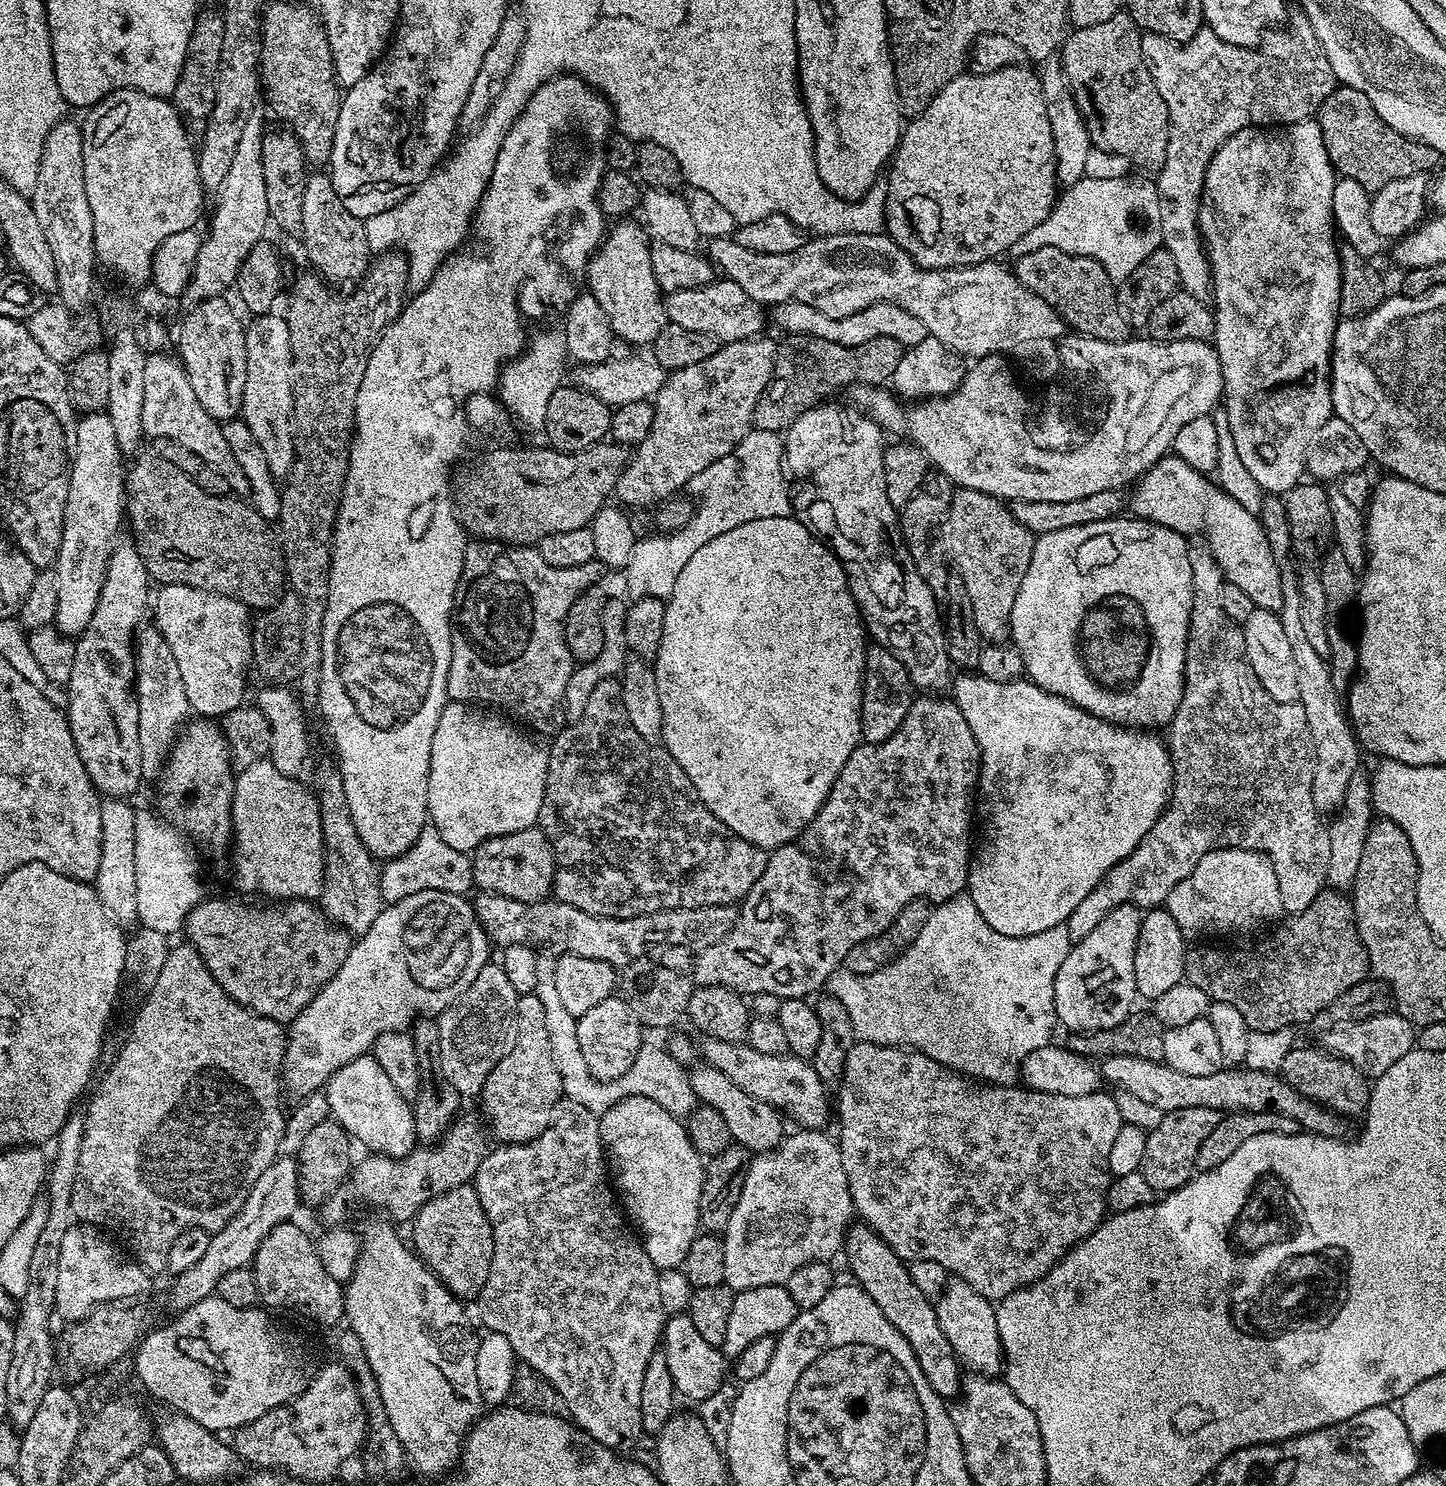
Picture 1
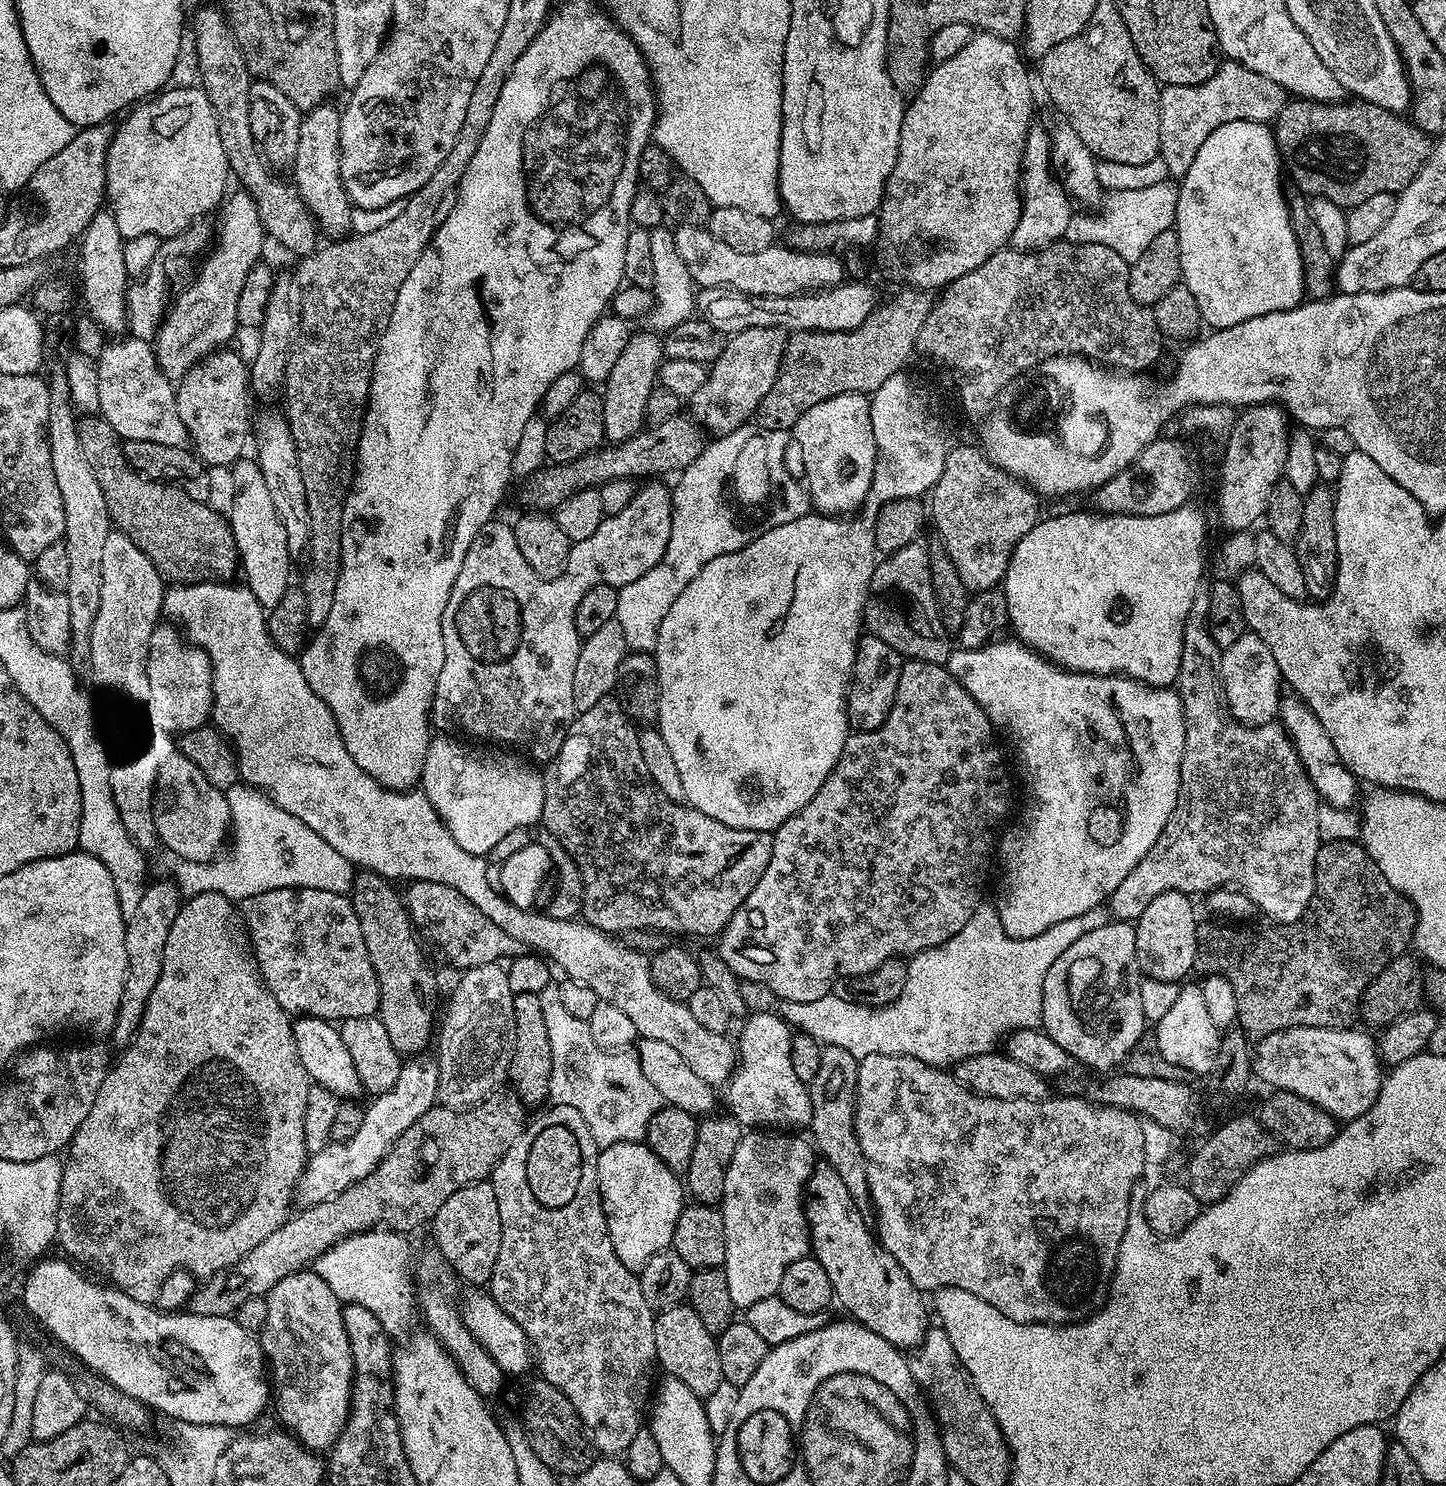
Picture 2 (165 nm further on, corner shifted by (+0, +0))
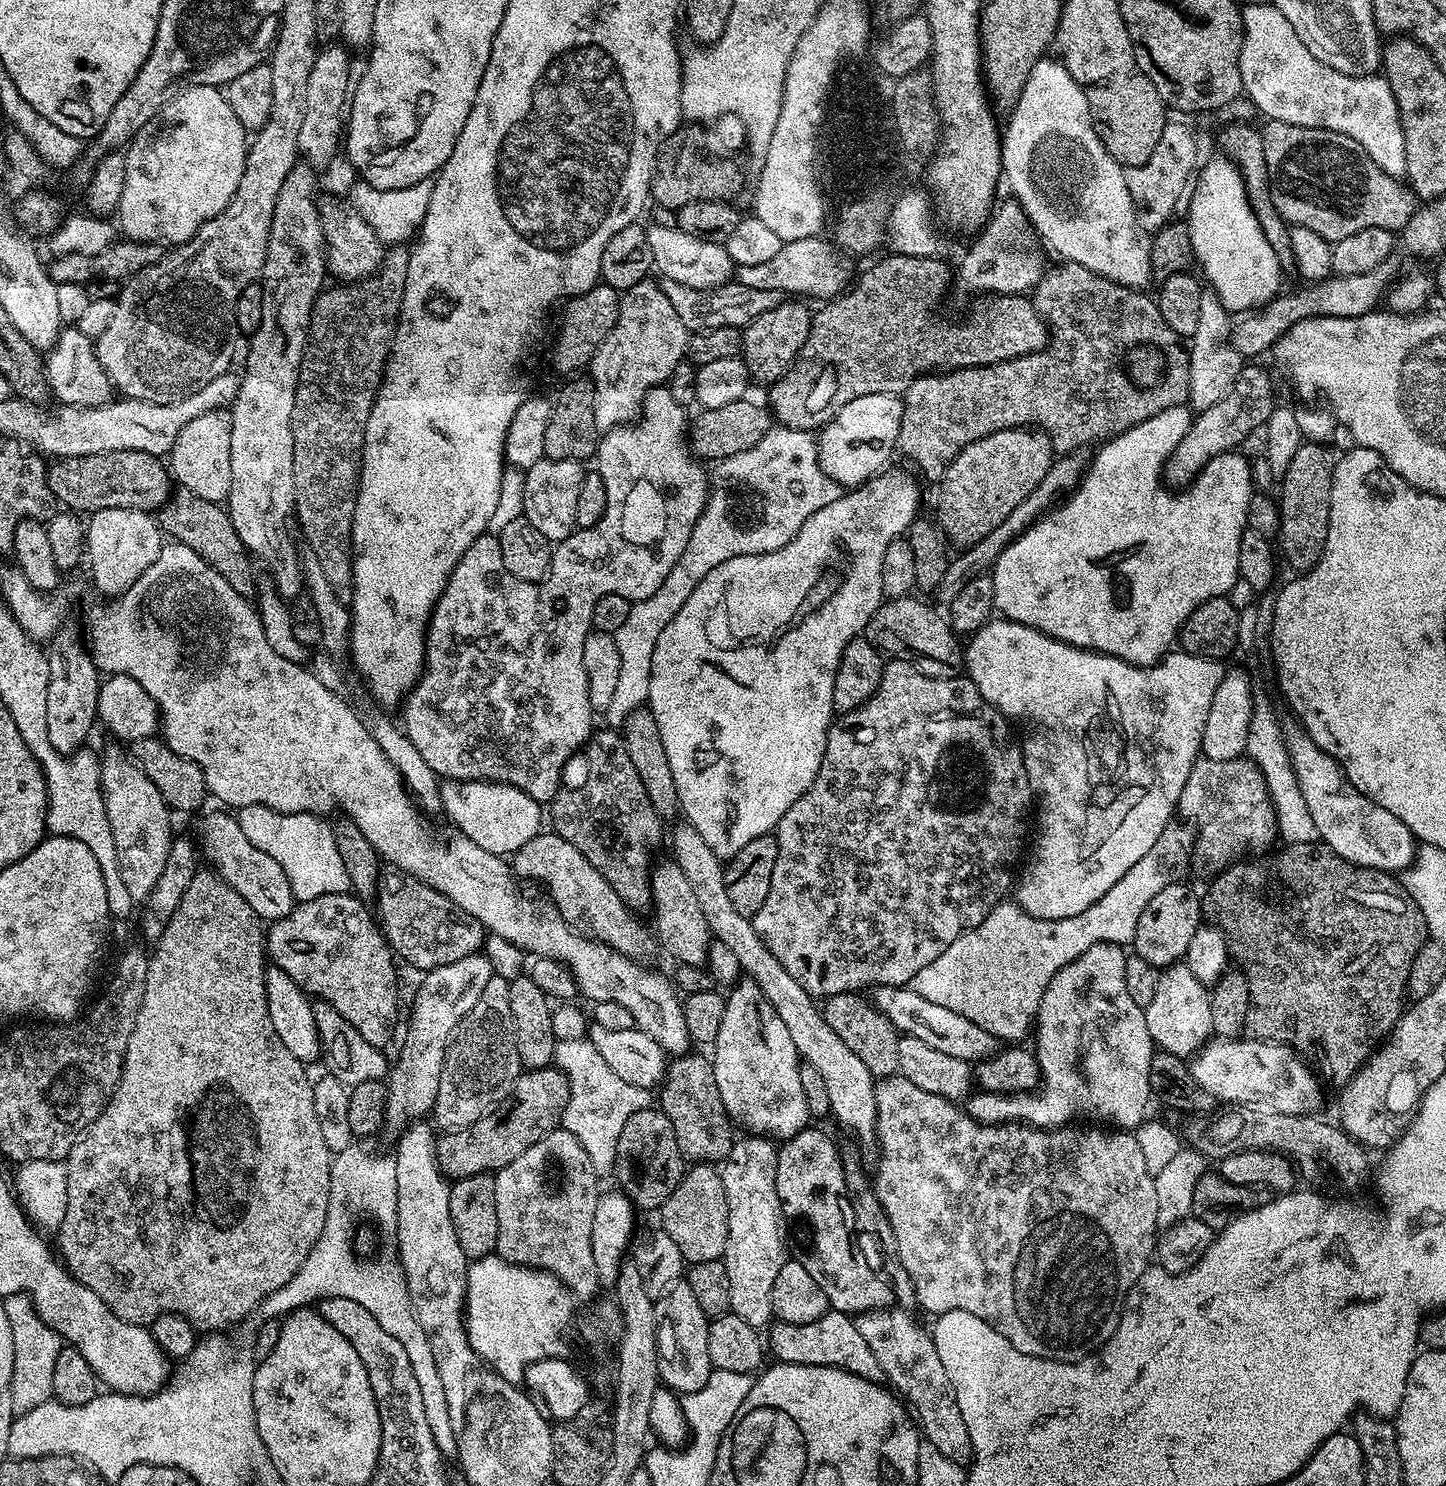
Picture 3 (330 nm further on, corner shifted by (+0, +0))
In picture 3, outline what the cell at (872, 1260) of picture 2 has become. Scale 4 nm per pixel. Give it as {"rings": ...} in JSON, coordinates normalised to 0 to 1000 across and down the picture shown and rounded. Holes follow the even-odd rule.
{"rings":[[[558,758],[539,771],[537,777],[537,800],[539,811],[542,812],[542,818],[546,824],[547,831],[550,836],[550,834],[553,836],[553,849],[557,852],[557,855],[560,855],[563,863],[568,865],[573,878],[577,882],[587,884],[605,883],[607,880],[613,880],[618,877],[617,865],[611,858],[602,854],[599,851],[599,847],[593,842],[590,824],[588,823],[588,808],[586,808],[587,801],[584,792],[584,788],[585,784],[581,781],[581,775],[578,773],[577,769],[563,758]]]}

